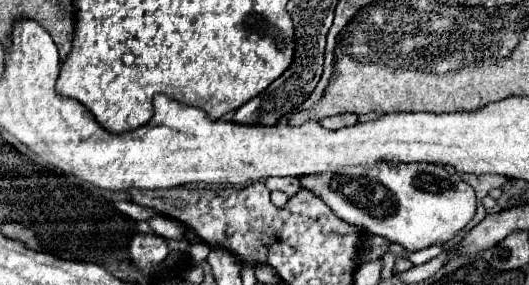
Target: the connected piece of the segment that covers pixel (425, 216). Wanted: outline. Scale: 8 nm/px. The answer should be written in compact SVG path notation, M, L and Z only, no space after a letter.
M377 162L373 166L345 166L337 172L299 176L301 190L319 196L337 218L363 232L383 236L409 252L451 240L475 214L475 192L459 176L429 162Z

